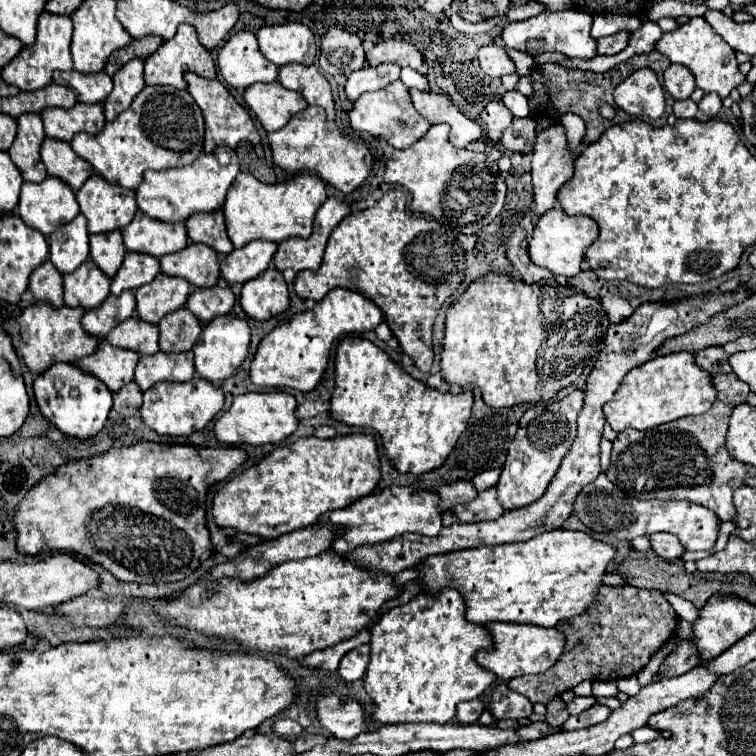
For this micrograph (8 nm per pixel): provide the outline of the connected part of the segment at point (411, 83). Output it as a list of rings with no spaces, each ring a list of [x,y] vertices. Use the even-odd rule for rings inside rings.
[[[408,67],[402,69],[400,81],[402,81],[408,89],[412,89],[412,87],[416,87],[416,89],[428,89],[428,81],[426,81],[426,77],[420,75],[420,73],[414,71],[414,69],[408,69]]]

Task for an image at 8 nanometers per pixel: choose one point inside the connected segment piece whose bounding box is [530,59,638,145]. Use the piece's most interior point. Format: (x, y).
(557, 90)

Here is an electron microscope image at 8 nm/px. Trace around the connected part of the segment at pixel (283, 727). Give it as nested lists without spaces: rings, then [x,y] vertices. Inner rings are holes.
[[[282,717],[282,719],[278,719],[276,723],[274,723],[274,733],[276,735],[280,735],[280,737],[298,737],[304,729],[296,723],[296,721],[292,721],[292,719],[286,719],[286,717]]]

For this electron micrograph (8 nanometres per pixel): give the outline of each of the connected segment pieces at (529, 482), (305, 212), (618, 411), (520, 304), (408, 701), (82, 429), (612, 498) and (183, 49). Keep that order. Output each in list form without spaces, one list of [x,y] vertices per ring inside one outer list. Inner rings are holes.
[[[576,389],[556,403],[532,405],[522,415],[518,433],[510,443],[508,459],[502,467],[502,475],[496,485],[498,499],[504,505],[504,509],[518,509],[530,505],[544,495],[564,455],[572,447],[572,441],[576,437],[576,419],[582,411],[582,403],[584,403],[584,389]]]
[[[240,173],[238,179],[234,179],[226,203],[222,207],[226,229],[232,245],[244,247],[250,241],[264,239],[272,243],[282,243],[290,237],[310,237],[312,223],[316,217],[316,211],[322,207],[322,203],[328,199],[326,185],[316,175],[296,175],[294,179],[278,185],[264,185],[250,173]]]
[[[674,353],[656,357],[642,367],[632,369],[618,387],[612,401],[604,405],[604,415],[614,431],[622,431],[626,427],[650,429],[680,417],[700,415],[714,405],[714,399],[716,391],[712,375],[694,363],[694,355]]]
[[[488,273],[486,277],[480,277],[478,281],[474,281],[468,291],[460,293],[456,297],[456,301],[452,303],[452,307],[446,313],[446,329],[444,329],[444,353],[442,353],[442,375],[444,381],[448,383],[456,383],[462,389],[470,389],[470,387],[480,387],[482,391],[482,399],[486,401],[486,405],[490,407],[514,407],[518,403],[548,403],[560,389],[572,385],[580,373],[584,371],[586,365],[590,365],[592,359],[596,359],[602,351],[602,343],[606,337],[606,331],[610,325],[594,325],[594,315],[590,315],[590,311],[586,311],[586,307],[598,307],[598,303],[594,303],[594,297],[576,291],[568,285],[560,285],[556,281],[552,281],[552,285],[528,285],[522,279],[510,277],[510,275],[498,275],[498,273]],[[570,301],[574,301],[574,311],[566,311],[566,307],[570,307]]]
[[[445,587],[438,595],[418,595],[406,605],[392,607],[372,627],[370,665],[364,677],[364,689],[374,699],[376,709],[372,721],[378,723],[448,723],[456,715],[456,705],[466,699],[480,697],[494,681],[496,675],[476,663],[476,653],[492,649],[492,635],[486,625],[470,623],[466,619],[466,603],[457,589]]]
[[[54,363],[50,371],[40,373],[40,377],[34,381],[34,397],[42,415],[52,425],[58,427],[64,435],[76,439],[90,439],[98,435],[112,407],[112,393],[106,389],[106,385],[70,363]],[[56,393],[62,397],[56,397]]]
[[[598,477],[594,483],[586,485],[582,493],[574,501],[574,513],[580,517],[580,521],[598,533],[610,533],[616,539],[632,541],[638,535],[652,535],[658,531],[674,533],[682,541],[682,545],[688,551],[710,551],[716,545],[718,531],[720,531],[720,519],[710,511],[708,507],[698,503],[682,503],[682,501],[638,501],[624,495],[624,491],[618,491],[606,477]]]
[[[180,25],[176,35],[170,41],[164,41],[154,55],[150,55],[144,63],[144,81],[146,85],[170,85],[174,89],[186,89],[188,83],[184,79],[186,71],[200,73],[204,79],[216,79],[216,69],[210,53],[200,45],[196,31],[192,25]]]

